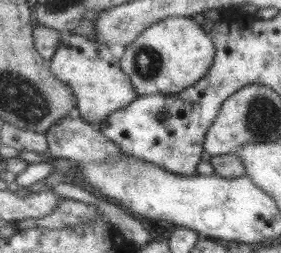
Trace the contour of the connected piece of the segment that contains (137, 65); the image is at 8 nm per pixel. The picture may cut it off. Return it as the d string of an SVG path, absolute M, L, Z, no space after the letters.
M168 16L144 28L131 44L119 50L118 53L120 70L127 76L135 94L174 94L193 85L203 74L206 74L214 56L214 45L206 37L201 26L191 18Z

